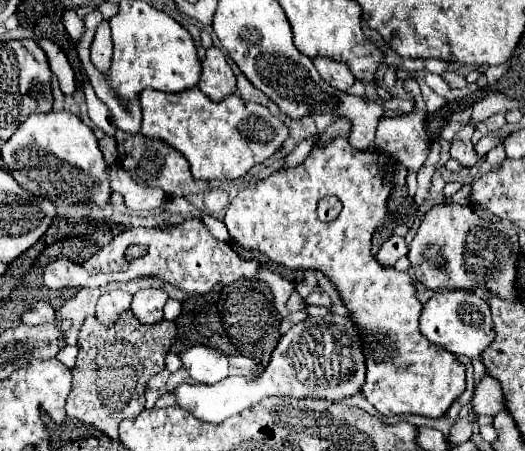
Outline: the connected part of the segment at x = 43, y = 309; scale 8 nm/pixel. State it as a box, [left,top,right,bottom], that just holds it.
[21,301,70,339]

